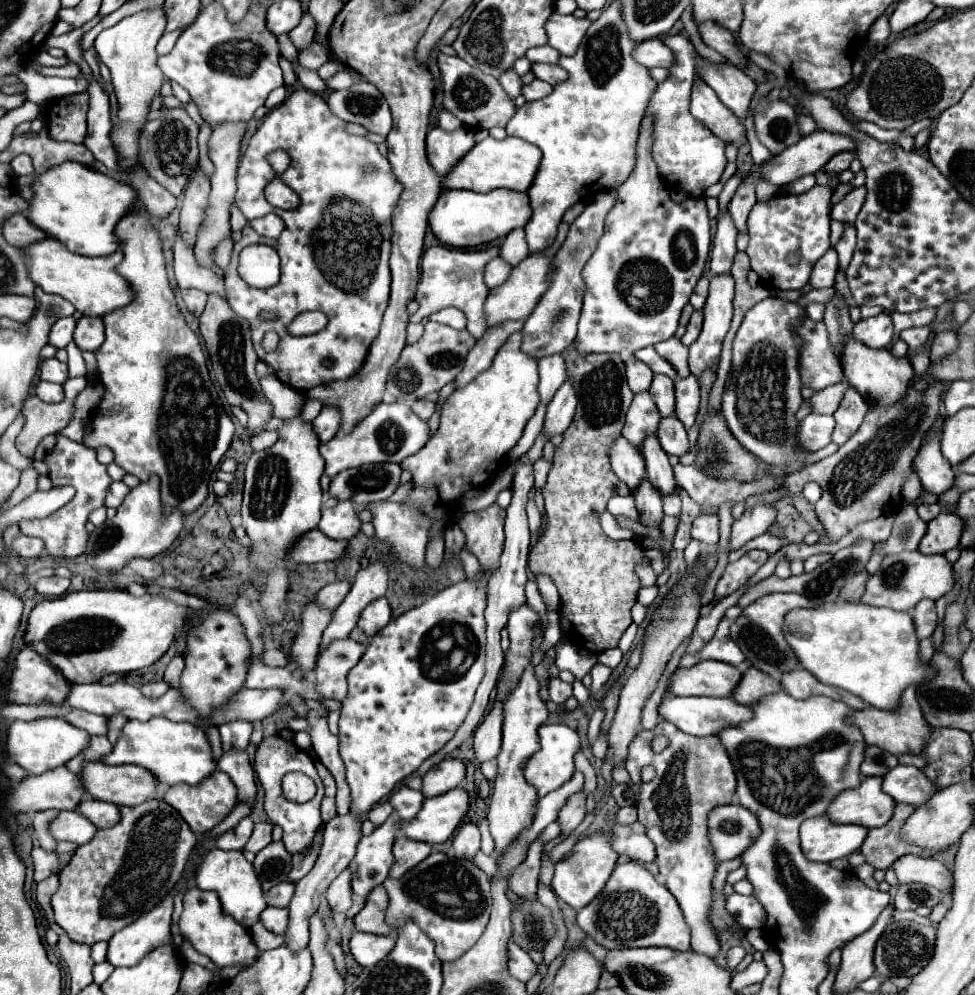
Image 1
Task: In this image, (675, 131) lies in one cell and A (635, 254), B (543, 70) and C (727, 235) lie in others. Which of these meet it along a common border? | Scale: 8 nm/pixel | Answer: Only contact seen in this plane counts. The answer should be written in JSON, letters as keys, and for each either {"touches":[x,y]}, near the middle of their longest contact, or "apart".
{"A":{"touches":[651,150]},"B":"apart","C":"apart"}

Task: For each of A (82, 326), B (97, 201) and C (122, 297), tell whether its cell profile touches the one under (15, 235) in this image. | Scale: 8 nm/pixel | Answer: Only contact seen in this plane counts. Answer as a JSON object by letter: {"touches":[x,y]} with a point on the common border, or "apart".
{"A":"apart","B":{"touches":[35,225]},"C":{"touches":[34,240]}}

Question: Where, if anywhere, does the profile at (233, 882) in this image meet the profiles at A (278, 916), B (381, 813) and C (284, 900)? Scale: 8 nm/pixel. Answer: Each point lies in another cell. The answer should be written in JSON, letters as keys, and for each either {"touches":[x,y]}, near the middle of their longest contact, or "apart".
{"A":{"touches":[261,913]},"B":"apart","C":{"touches":[265,899]}}

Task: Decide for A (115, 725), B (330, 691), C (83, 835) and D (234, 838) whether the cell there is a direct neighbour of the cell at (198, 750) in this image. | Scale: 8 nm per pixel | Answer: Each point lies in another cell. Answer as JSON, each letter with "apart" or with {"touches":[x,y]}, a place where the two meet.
{"A":{"touches":[120,732]},"B":"apart","C":"apart","D":"apart"}

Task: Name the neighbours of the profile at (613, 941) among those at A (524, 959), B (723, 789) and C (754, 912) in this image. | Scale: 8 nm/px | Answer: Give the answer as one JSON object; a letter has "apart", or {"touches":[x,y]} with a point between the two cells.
{"A":"apart","B":{"touches":[679,908]},"C":"apart"}

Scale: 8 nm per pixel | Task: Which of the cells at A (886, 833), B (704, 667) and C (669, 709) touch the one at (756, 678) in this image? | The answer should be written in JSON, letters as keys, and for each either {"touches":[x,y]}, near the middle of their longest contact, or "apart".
{"A":"apart","B":{"touches":[735,685]},"C":{"touches":[738,703]}}

